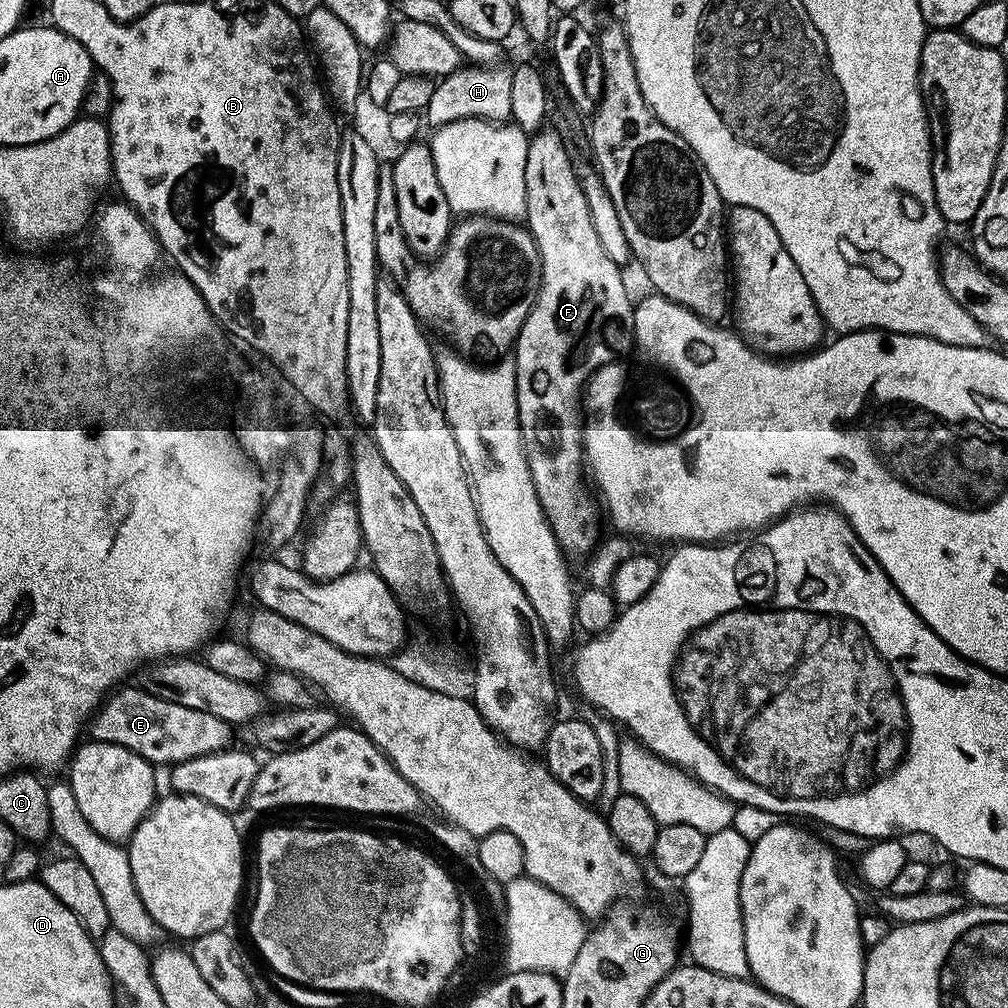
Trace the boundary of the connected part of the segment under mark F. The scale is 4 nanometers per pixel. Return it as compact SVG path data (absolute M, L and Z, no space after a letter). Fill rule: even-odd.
M551 126L535 133L528 142L524 216L526 227L538 246L542 278L540 292L514 345L518 422L526 460L534 478L534 490L538 494L538 502L546 514L548 524L554 530L560 549L569 557L584 558L596 548L602 534L600 516L596 513L597 501L586 483L586 420L585 417L584 420L580 417L582 393L588 381L613 359L610 336L607 331L604 333L604 327L608 320L627 321L634 311L634 300L628 297L628 288L624 285L623 274L620 273L623 272L621 265L613 262L610 254L602 250L602 242L598 242L594 222L590 222L590 206L586 202L581 177L576 177L572 156L568 153L563 138Z

